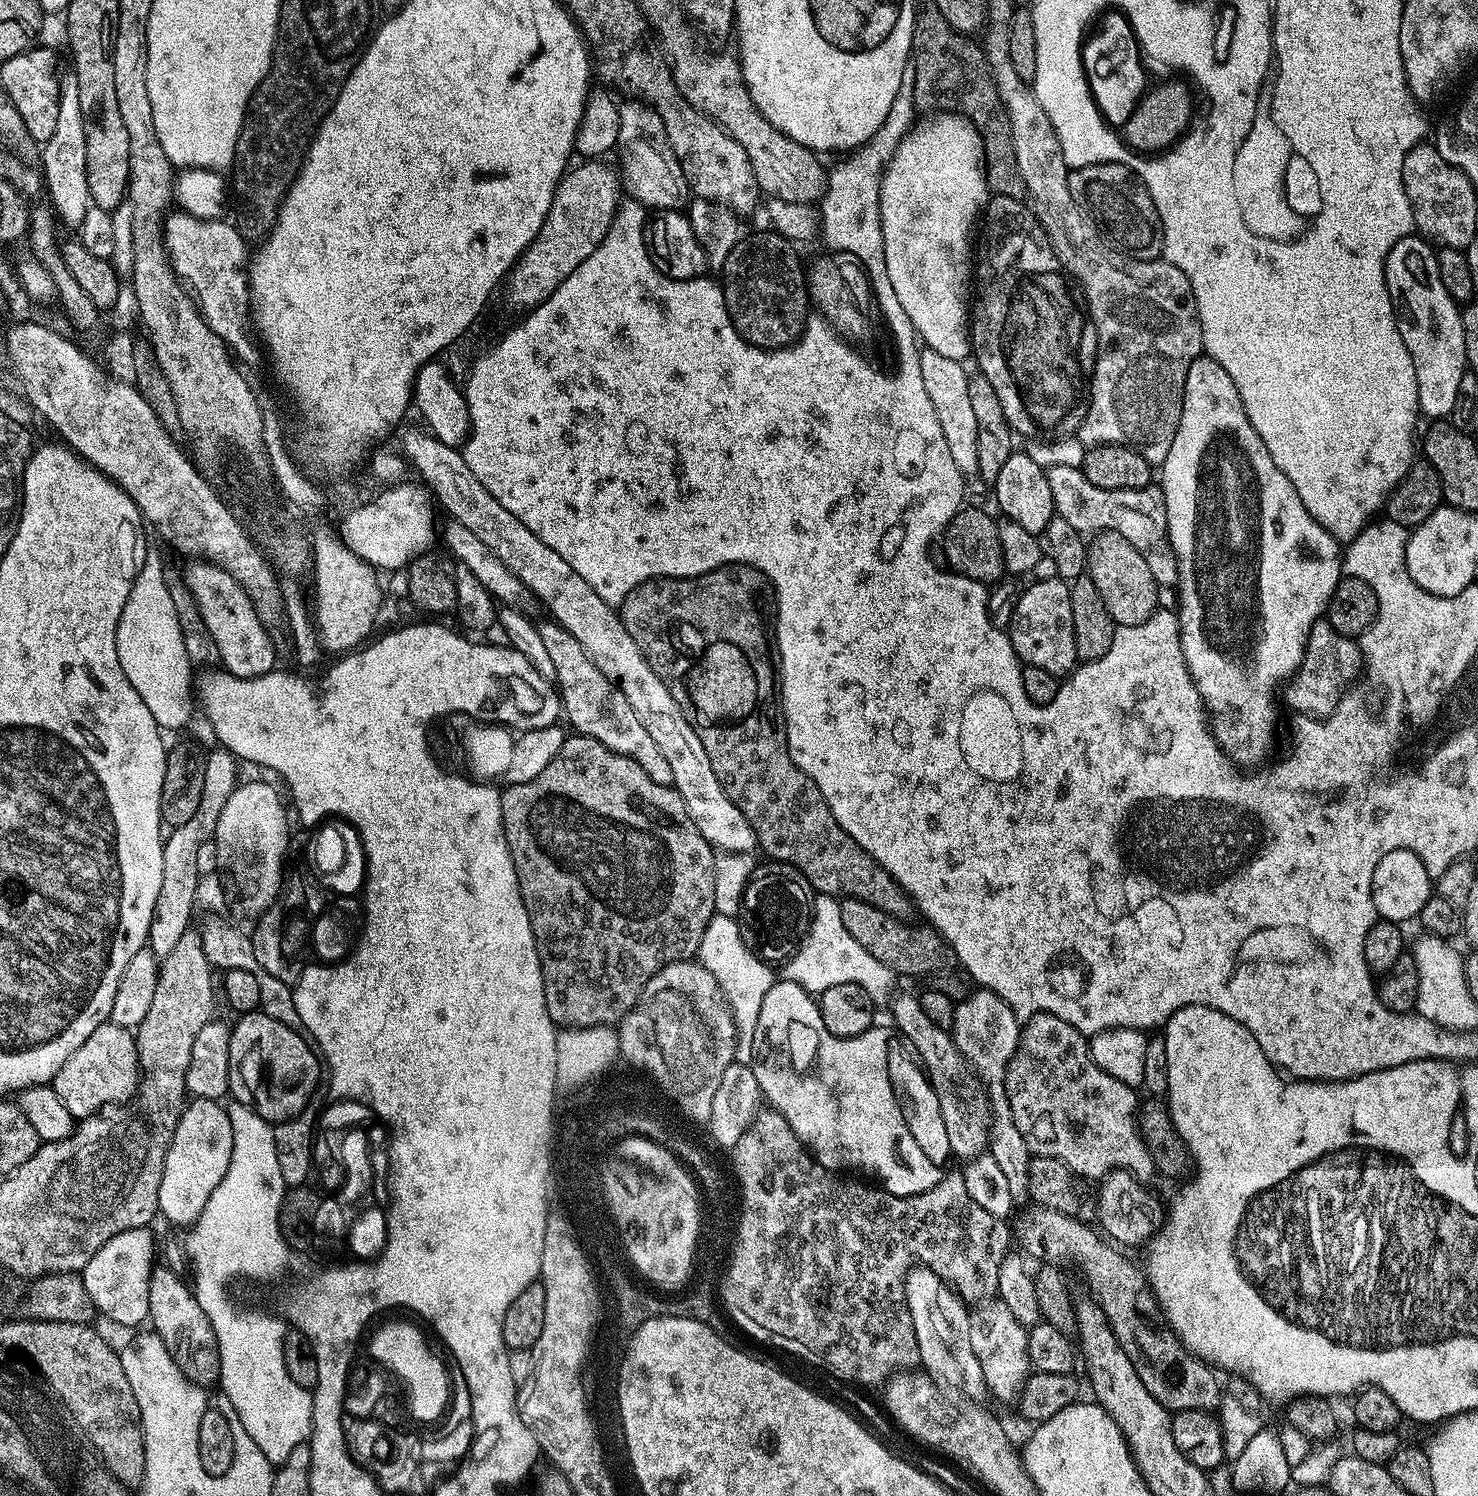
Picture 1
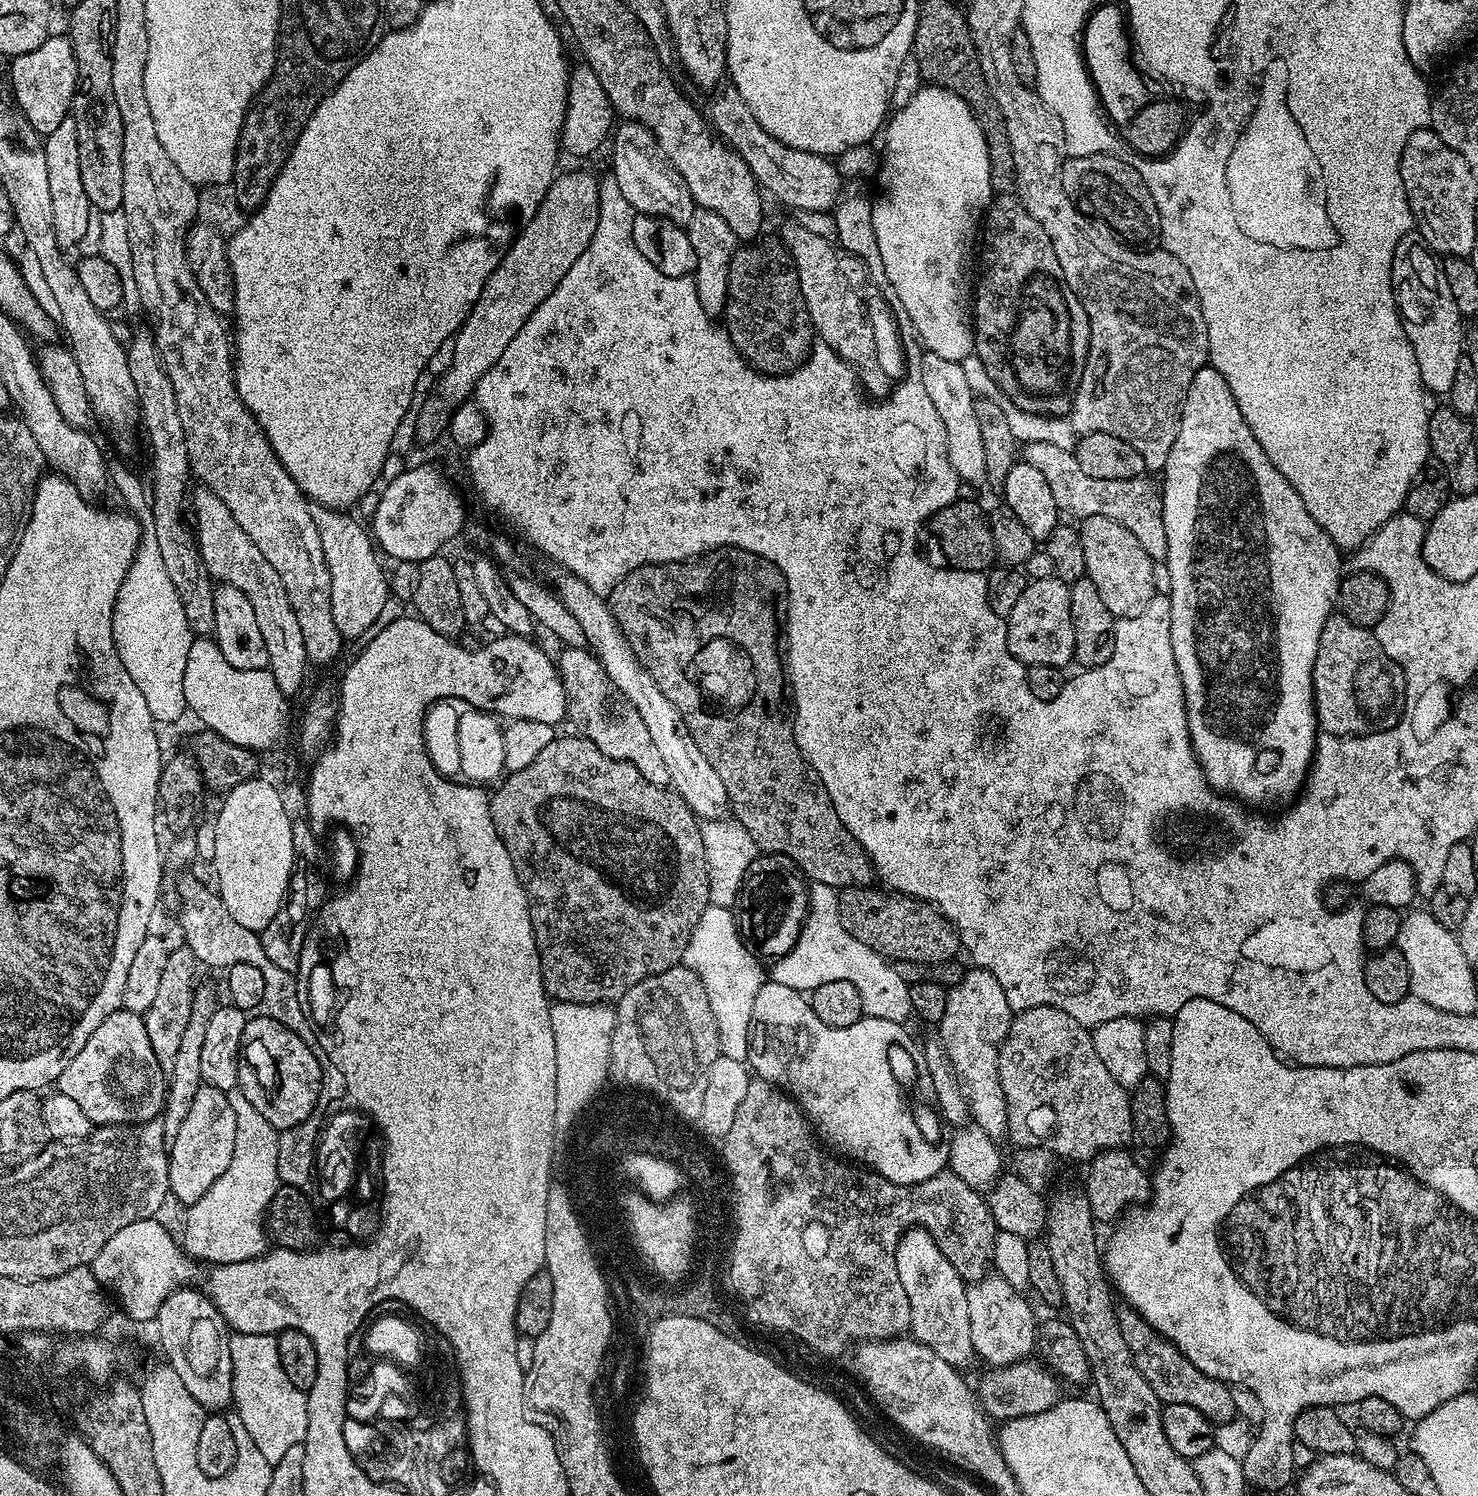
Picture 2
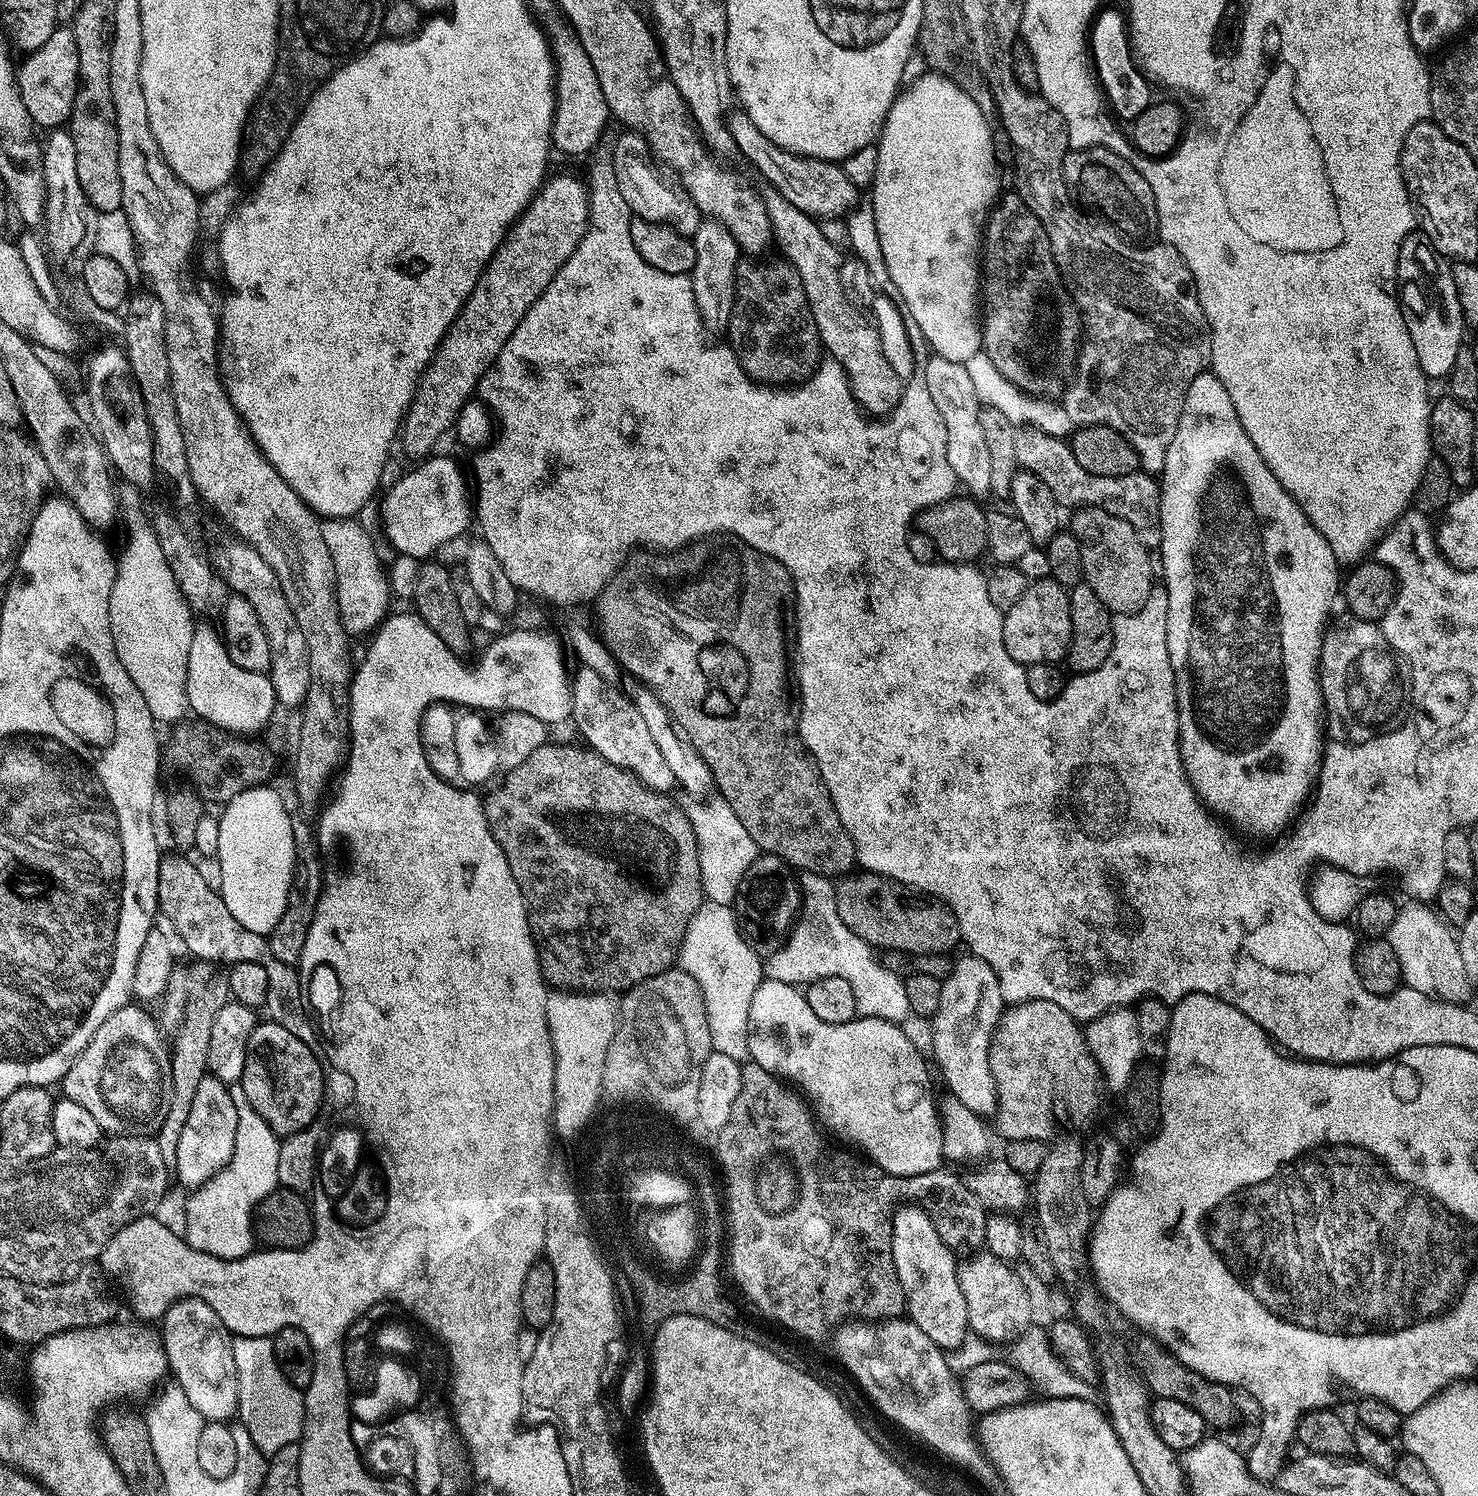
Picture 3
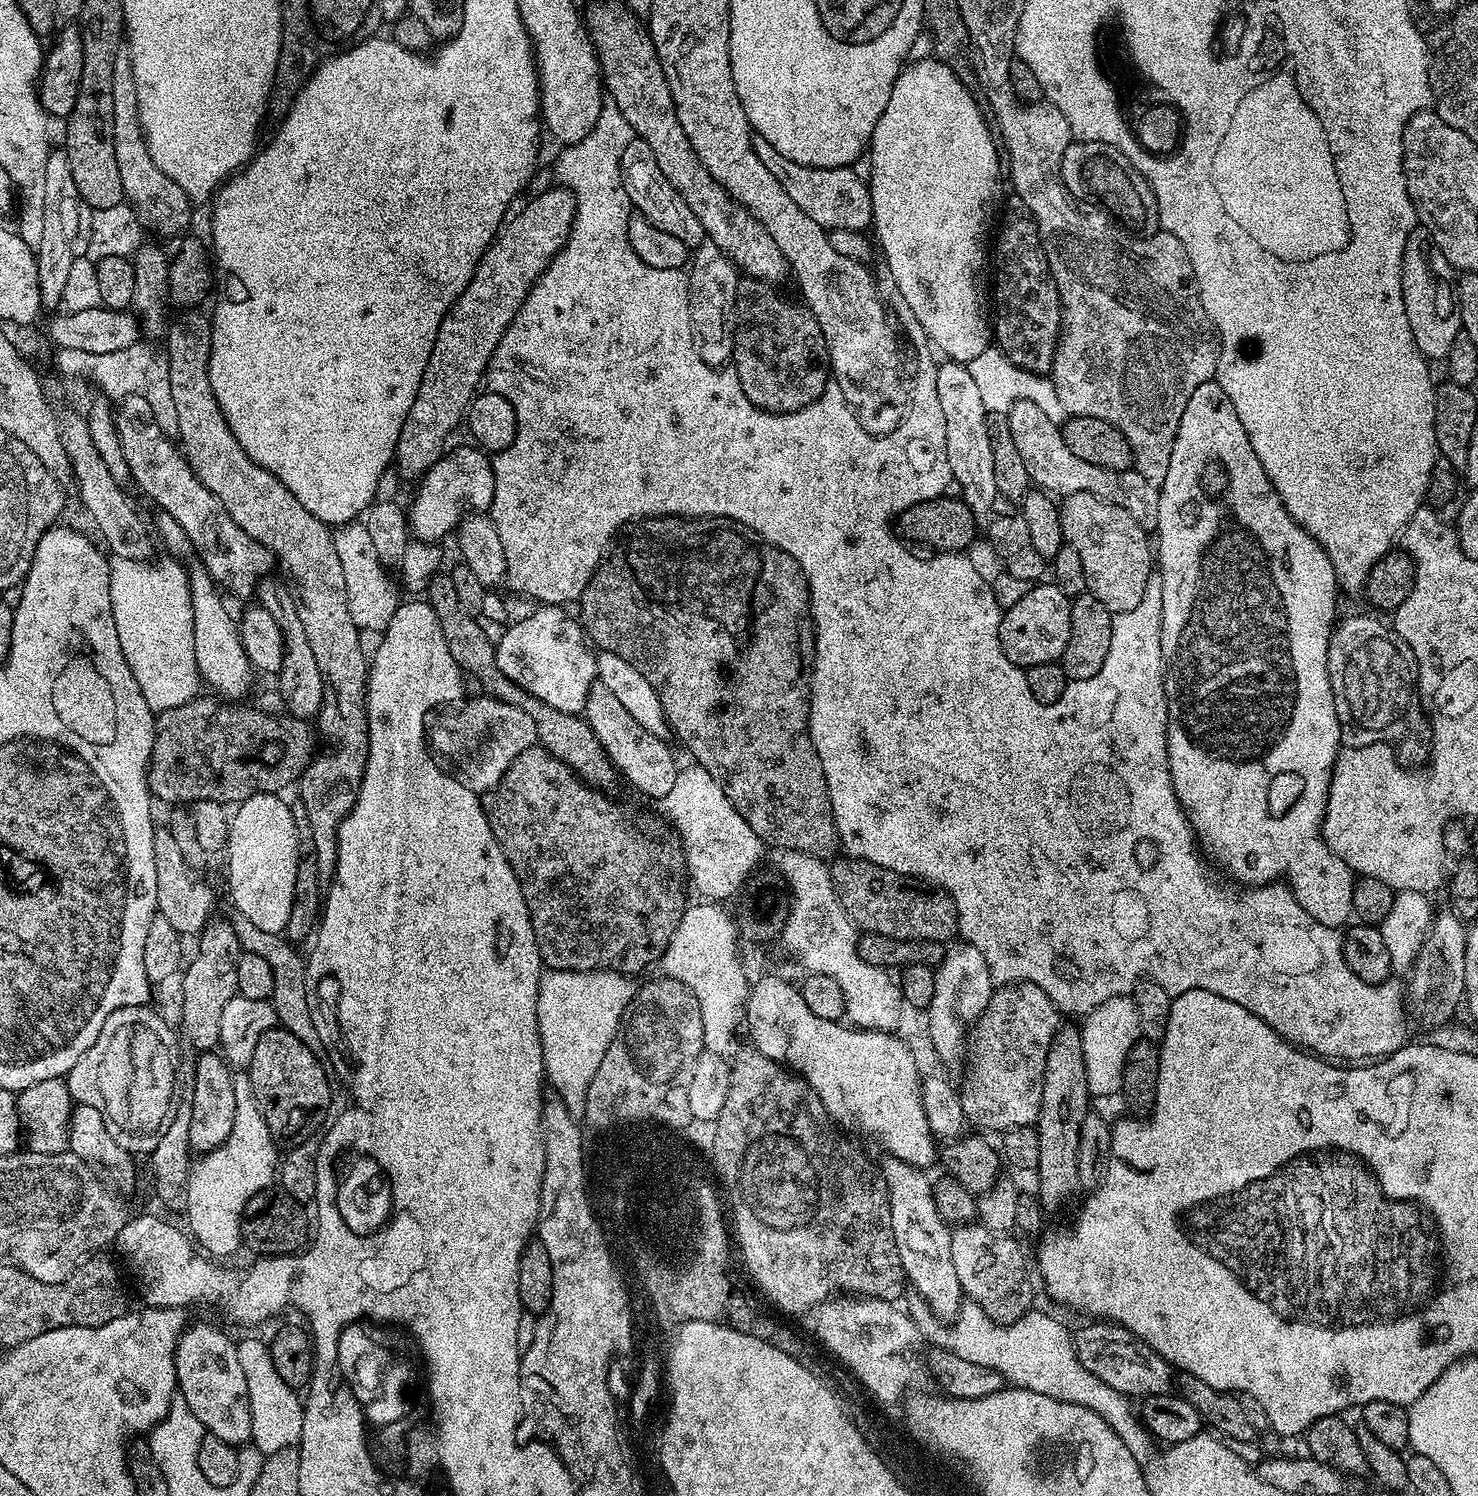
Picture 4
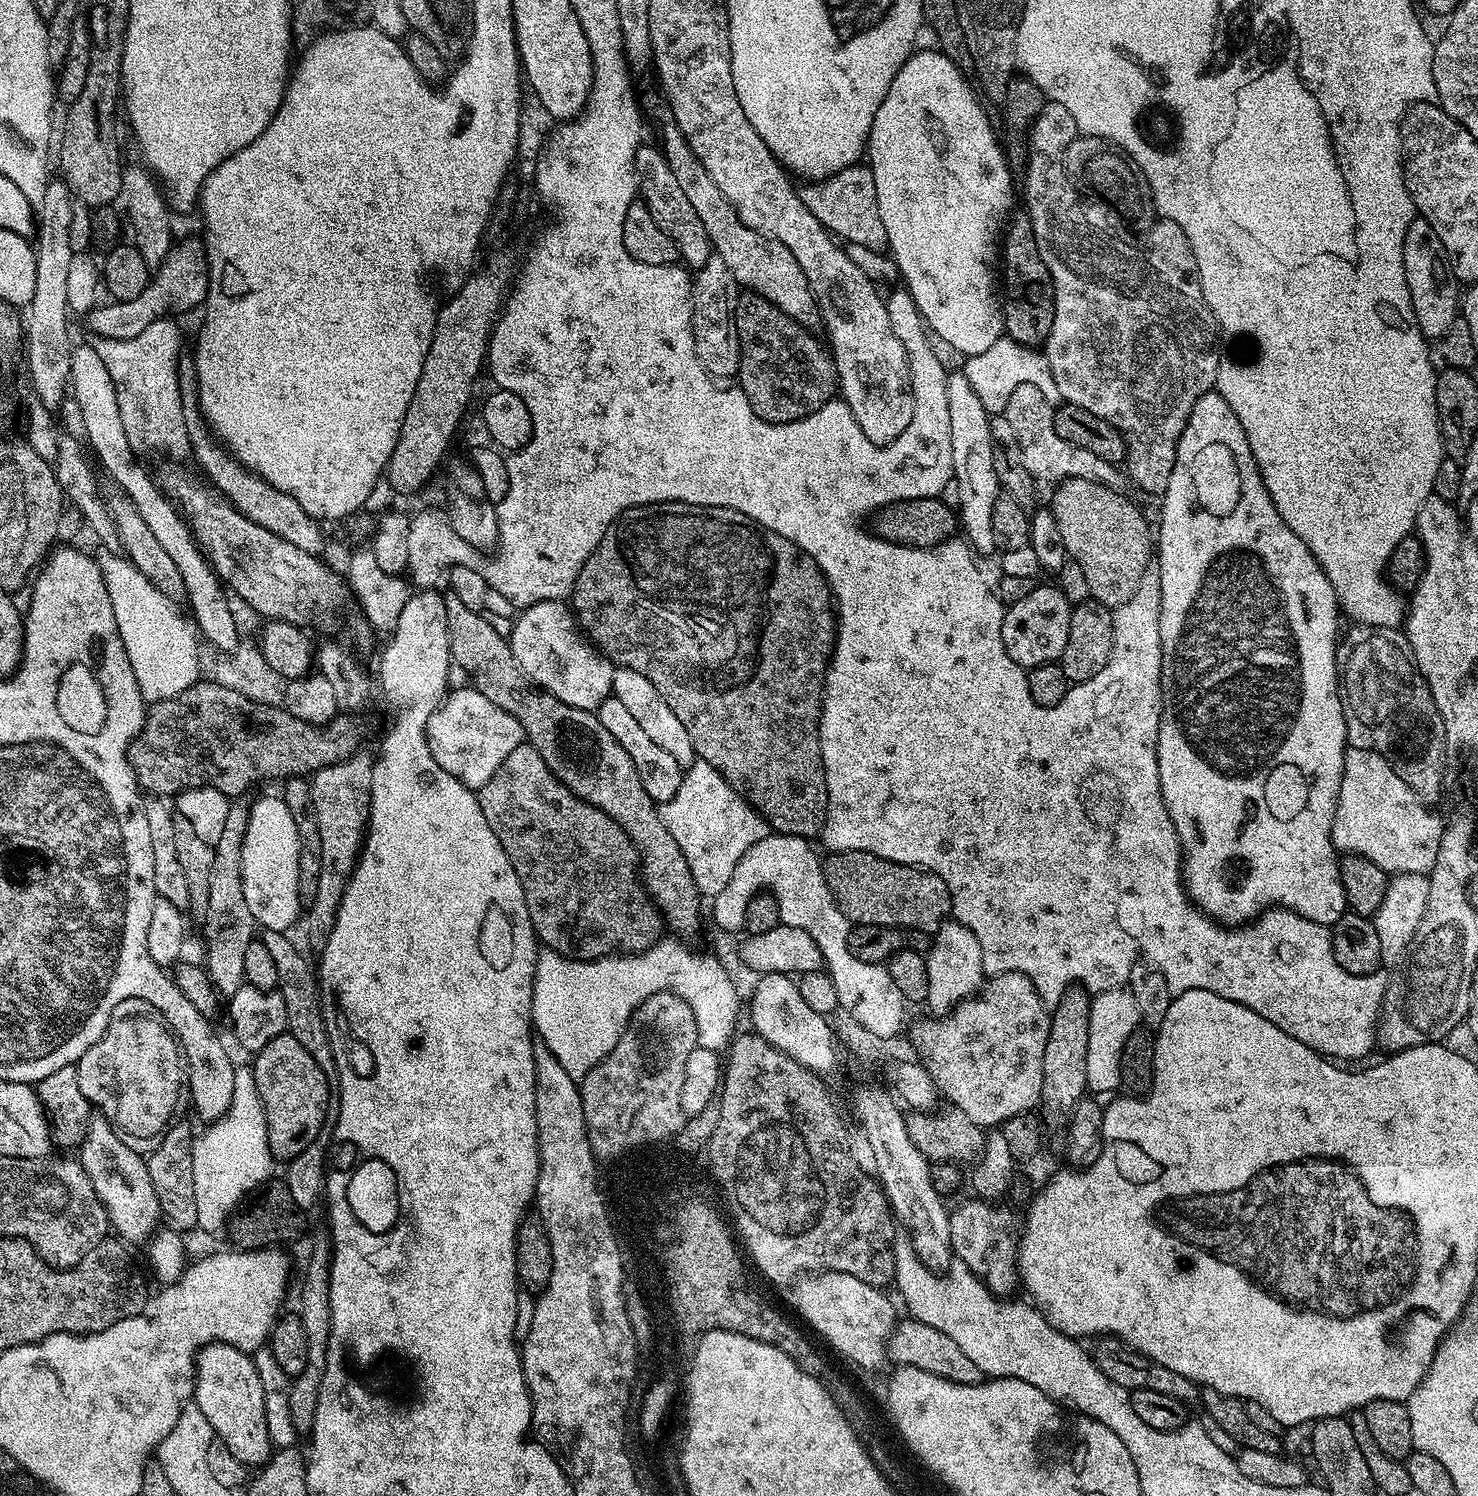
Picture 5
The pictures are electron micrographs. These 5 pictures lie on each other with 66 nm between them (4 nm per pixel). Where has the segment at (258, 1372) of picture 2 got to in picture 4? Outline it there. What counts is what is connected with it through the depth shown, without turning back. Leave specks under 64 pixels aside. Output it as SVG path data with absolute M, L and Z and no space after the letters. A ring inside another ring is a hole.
M240 1340L237 1343L238 1362L242 1365L242 1374L246 1374L246 1388L250 1398L252 1411L252 1438L260 1454L269 1456L278 1450L295 1448L300 1443L302 1434L302 1418L304 1406L297 1389L286 1386L282 1378L278 1378L278 1370L274 1370L274 1358L270 1354L268 1344L260 1340Z

